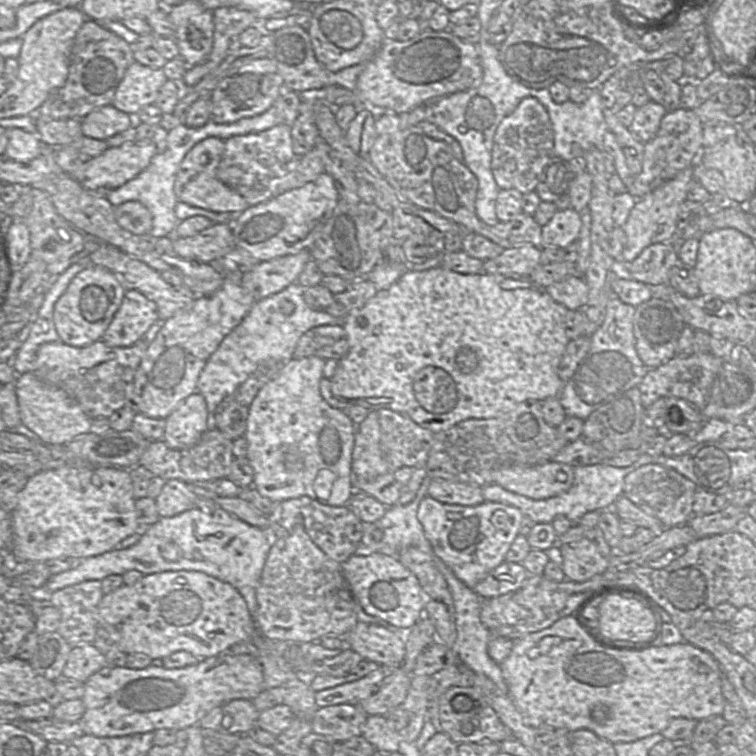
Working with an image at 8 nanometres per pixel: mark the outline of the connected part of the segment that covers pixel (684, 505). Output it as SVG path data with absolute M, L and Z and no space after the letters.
M647 464L629 473L624 478L623 495L650 516L659 519L666 528L687 525L693 515L692 506L697 486L677 471L660 464Z

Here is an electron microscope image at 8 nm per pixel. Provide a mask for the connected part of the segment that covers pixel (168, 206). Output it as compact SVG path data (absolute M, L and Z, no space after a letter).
M274 105L262 114L243 118L233 123L219 124L209 120L205 125L197 128L179 124L168 131L167 149L165 152L155 154L146 169L121 187L107 193L105 197L115 208L129 201L141 202L147 207L153 218L150 234L155 237L170 237L173 240L173 235L179 222L175 214L175 206L178 199L174 192L174 183L180 164L187 153L197 143L209 137L216 137L225 141L232 136L262 132L277 124L278 117Z

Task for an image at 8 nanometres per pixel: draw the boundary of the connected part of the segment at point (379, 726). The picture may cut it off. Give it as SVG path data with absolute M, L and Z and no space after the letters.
M381 715L368 716L362 736L384 754L397 752L402 741L400 732L391 729L386 717Z

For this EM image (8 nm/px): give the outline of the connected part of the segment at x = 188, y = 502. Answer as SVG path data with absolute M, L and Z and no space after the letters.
M178 479L166 481L156 498L156 506L160 518L172 517L195 507L198 496L187 483Z

